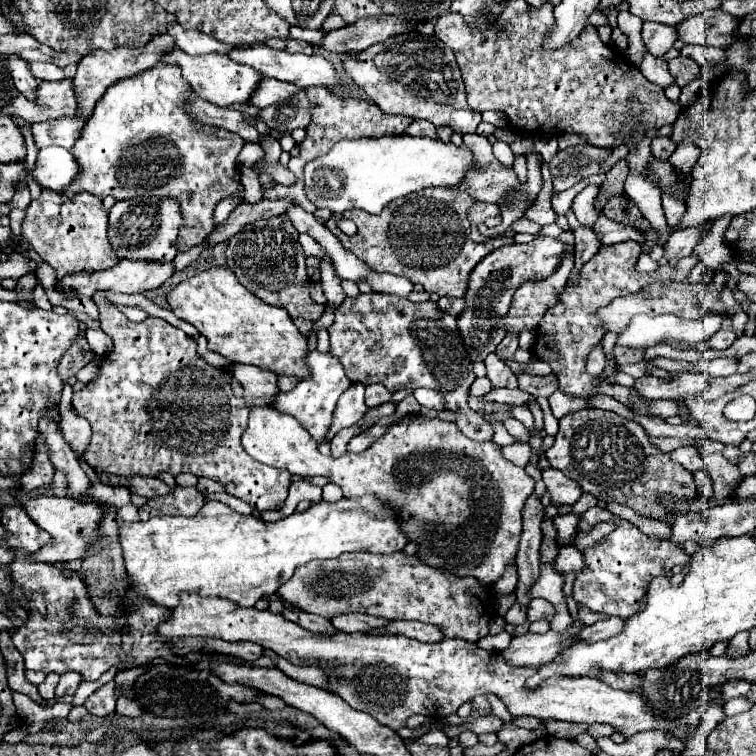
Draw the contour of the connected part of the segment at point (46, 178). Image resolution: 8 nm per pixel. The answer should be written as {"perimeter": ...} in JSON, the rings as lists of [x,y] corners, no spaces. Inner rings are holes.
{"perimeter":[[[45,146],[39,150],[33,178],[39,186],[61,190],[69,186],[81,174],[81,166],[75,156],[61,146]]]}

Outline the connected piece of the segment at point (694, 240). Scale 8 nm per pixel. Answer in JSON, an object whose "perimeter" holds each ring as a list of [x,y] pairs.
{"perimeter":[[[685,228],[685,230],[673,230],[669,236],[669,242],[665,244],[665,258],[675,260],[689,256],[693,248],[701,242],[701,230],[699,228]]]}

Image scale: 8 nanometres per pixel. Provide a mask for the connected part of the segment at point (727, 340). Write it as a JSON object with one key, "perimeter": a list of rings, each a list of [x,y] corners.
{"perimeter":[[[729,320],[729,324],[725,324],[725,328],[721,328],[717,334],[713,334],[705,344],[701,344],[701,348],[697,348],[697,350],[707,350],[707,348],[713,348],[713,350],[719,350],[719,346],[723,346],[723,348],[727,348],[727,346],[731,346],[733,342],[735,342],[735,332],[733,332],[733,326],[731,326],[731,320]]]}

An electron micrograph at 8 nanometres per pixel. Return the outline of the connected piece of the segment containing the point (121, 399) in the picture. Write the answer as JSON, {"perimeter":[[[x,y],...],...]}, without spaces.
{"perimeter":[[[95,292],[93,294],[93,302],[97,304],[99,312],[101,312],[101,330],[107,332],[111,338],[113,338],[113,350],[103,358],[101,366],[99,366],[99,374],[97,378],[87,384],[81,392],[75,392],[73,396],[73,408],[79,416],[87,418],[89,424],[91,424],[91,430],[93,430],[93,436],[91,436],[91,442],[85,450],[85,458],[89,462],[89,466],[97,468],[97,470],[105,470],[109,474],[117,474],[117,476],[157,476],[161,472],[169,472],[173,476],[181,474],[181,472],[191,472],[191,474],[197,474],[197,476],[207,476],[207,478],[215,478],[219,482],[223,482],[227,486],[227,494],[239,498],[239,500],[245,500],[247,504],[251,504],[251,508],[259,510],[259,512],[267,512],[267,510],[279,510],[287,498],[287,488],[291,484],[291,474],[285,472],[285,470],[277,470],[277,468],[271,468],[271,466],[265,466],[257,460],[253,460],[251,456],[247,456],[247,452],[241,448],[241,434],[245,432],[247,428],[247,418],[249,418],[249,404],[245,402],[245,398],[237,398],[231,390],[231,374],[227,370],[221,370],[221,368],[215,368],[211,364],[207,364],[199,354],[197,354],[197,342],[195,338],[187,336],[183,330],[171,326],[169,322],[165,322],[163,318],[145,318],[143,322],[131,322],[115,304],[111,304],[107,300],[107,292]]]}

